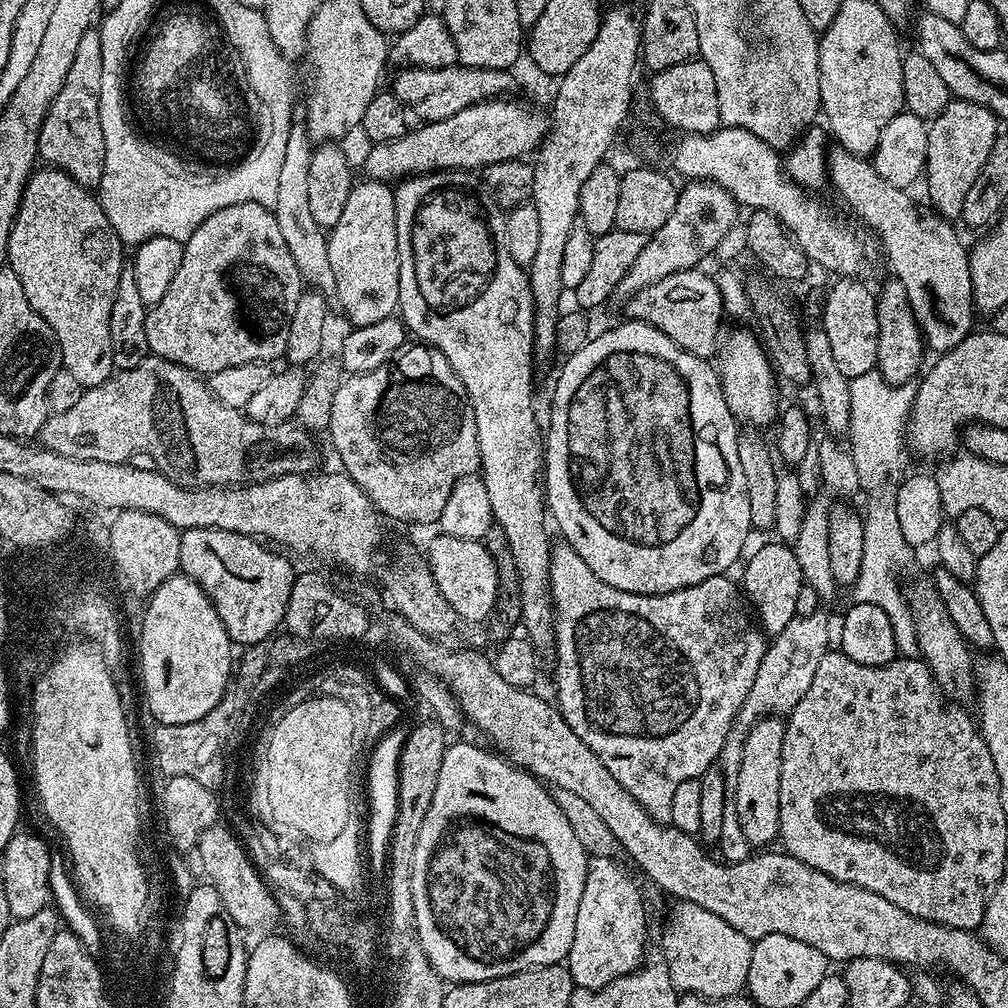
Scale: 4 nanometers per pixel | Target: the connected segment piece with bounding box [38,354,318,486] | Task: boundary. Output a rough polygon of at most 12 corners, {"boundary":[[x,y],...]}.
{"boundary":[[151,354],[51,413],[42,447],[185,486],[315,473],[313,433],[254,422]]}

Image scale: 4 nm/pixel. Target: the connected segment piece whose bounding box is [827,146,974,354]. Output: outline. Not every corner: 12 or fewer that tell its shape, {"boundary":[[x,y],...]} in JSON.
{"boundary":[[836,146],[827,175],[880,235],[933,353],[973,331],[953,225]]}

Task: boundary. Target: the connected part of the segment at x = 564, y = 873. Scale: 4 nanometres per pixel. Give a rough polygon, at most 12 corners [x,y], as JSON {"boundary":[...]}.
{"boundary":[[449,743],[415,929],[449,985],[567,961],[590,856]]}

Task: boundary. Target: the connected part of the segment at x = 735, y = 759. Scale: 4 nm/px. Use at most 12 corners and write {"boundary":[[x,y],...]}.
{"boundary":[[795,615],[765,647],[718,767],[738,782],[748,731],[784,718],[830,651],[828,616]]}

